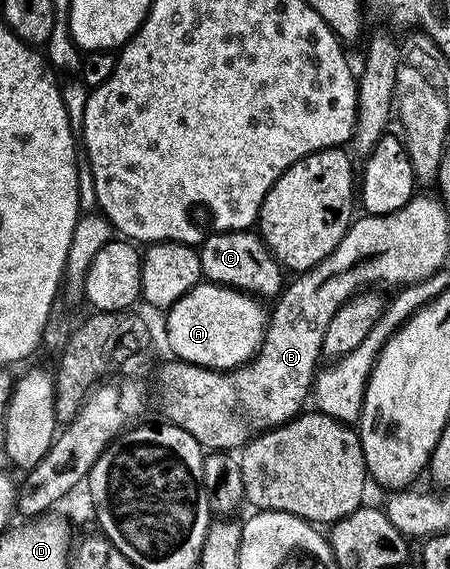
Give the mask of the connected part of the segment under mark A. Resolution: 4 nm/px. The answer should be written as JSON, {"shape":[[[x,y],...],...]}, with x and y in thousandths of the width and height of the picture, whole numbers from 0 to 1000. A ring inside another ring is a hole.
{"shape":[[[444,496],[387,533],[367,550],[369,598],[393,631],[444,645],[478,649],[536,647],[571,624],[596,568],[584,529],[493,499]]]}

